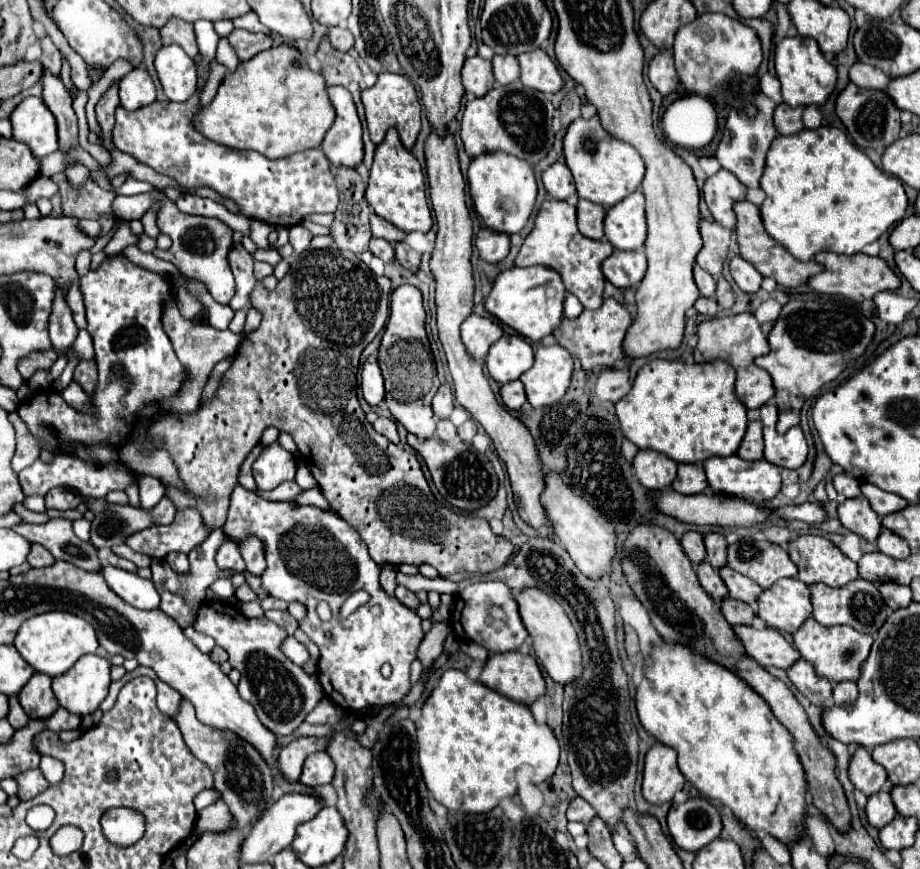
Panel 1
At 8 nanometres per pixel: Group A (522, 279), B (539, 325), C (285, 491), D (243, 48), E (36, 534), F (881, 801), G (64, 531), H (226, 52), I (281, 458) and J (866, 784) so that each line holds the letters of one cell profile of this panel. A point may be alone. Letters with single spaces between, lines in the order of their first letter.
A B
C
D
E G
F
H
I
J

